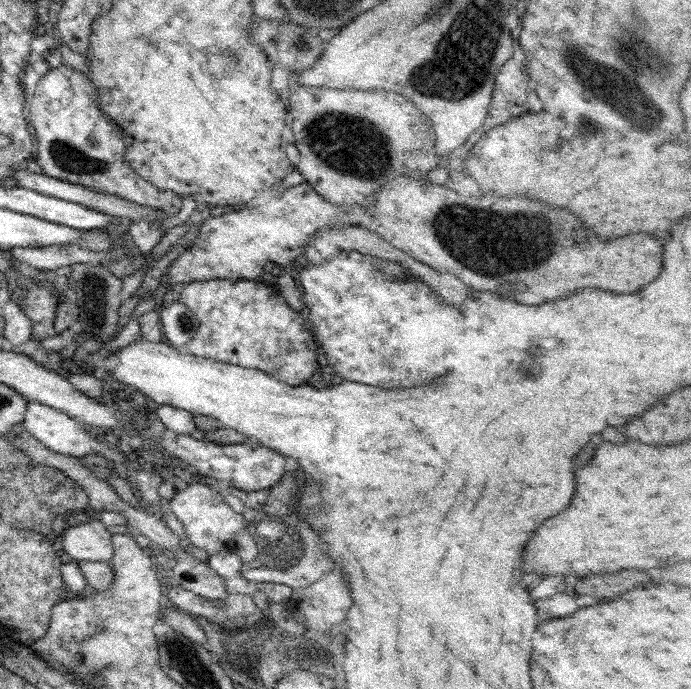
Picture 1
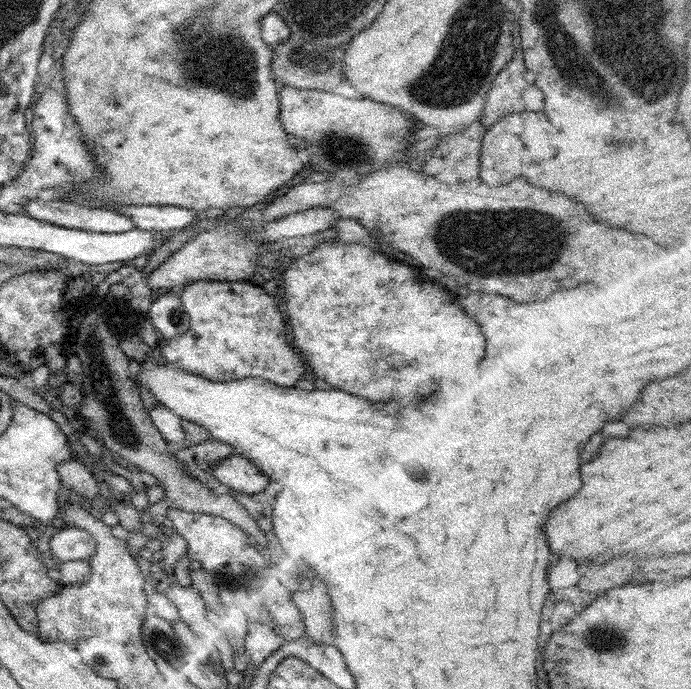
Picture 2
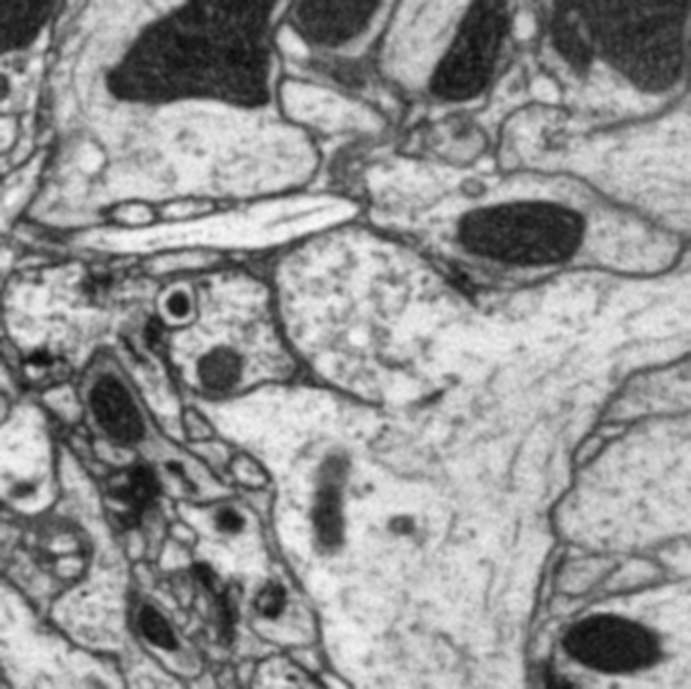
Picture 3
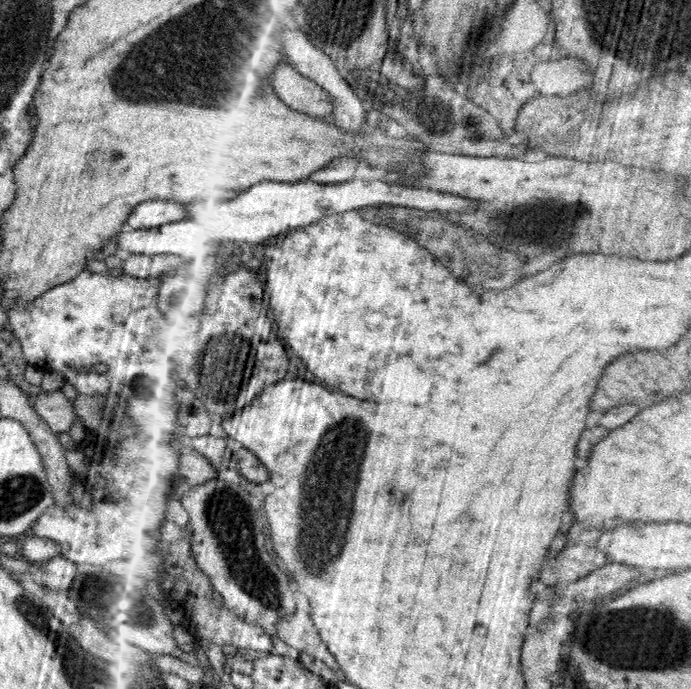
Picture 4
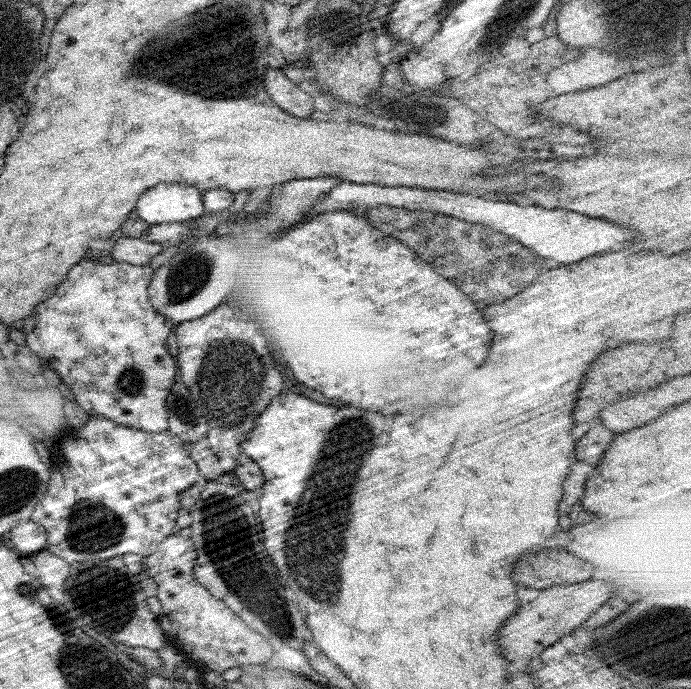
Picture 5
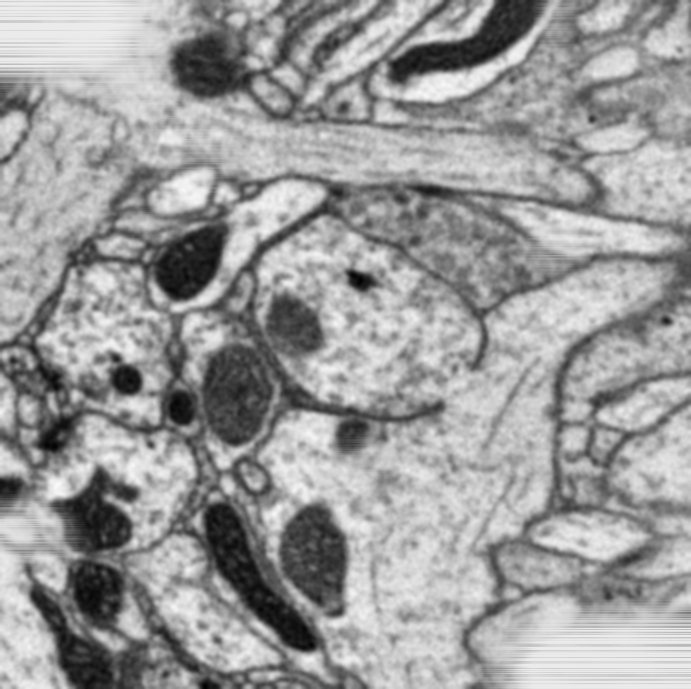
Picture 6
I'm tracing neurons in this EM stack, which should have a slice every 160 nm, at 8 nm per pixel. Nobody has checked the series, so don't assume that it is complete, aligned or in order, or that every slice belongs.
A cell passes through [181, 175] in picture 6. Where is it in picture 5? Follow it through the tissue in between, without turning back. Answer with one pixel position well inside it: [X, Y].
[168, 202]

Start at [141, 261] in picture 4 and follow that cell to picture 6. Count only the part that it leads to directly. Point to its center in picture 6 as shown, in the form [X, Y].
[117, 246]

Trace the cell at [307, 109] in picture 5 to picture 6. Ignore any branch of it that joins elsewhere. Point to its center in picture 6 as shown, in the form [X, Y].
[276, 100]

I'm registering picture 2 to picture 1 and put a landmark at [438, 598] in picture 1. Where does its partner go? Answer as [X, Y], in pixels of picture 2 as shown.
[444, 593]

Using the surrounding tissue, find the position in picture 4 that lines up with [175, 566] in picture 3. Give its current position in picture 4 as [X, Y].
[176, 560]

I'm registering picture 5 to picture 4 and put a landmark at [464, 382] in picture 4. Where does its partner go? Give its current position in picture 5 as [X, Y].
[463, 388]

